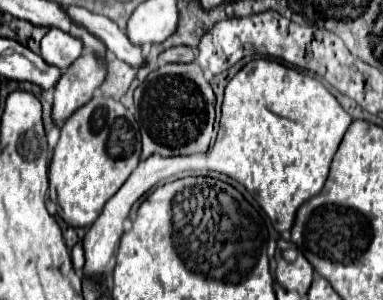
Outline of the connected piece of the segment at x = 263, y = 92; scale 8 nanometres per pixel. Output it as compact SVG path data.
M260 58L248 62L224 90L220 130L210 152L172 158L154 154L142 160L122 188L106 202L102 214L84 238L84 272L88 276L110 274L112 256L124 232L122 222L128 218L132 204L156 184L162 184L170 176L174 178L186 170L216 170L236 178L270 216L274 228L280 234L288 232L300 204L322 190L328 178L330 162L350 122L350 114L320 80L286 68L274 60Z

